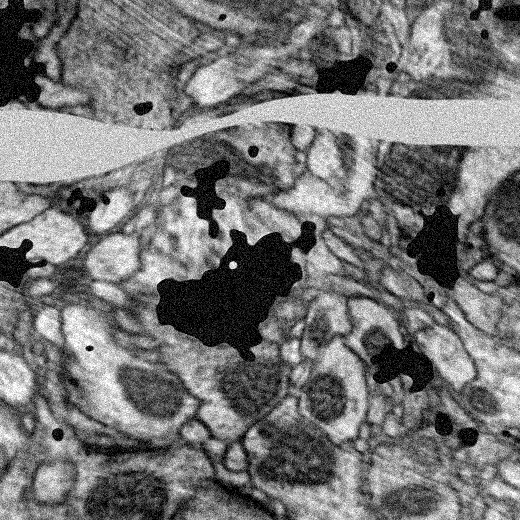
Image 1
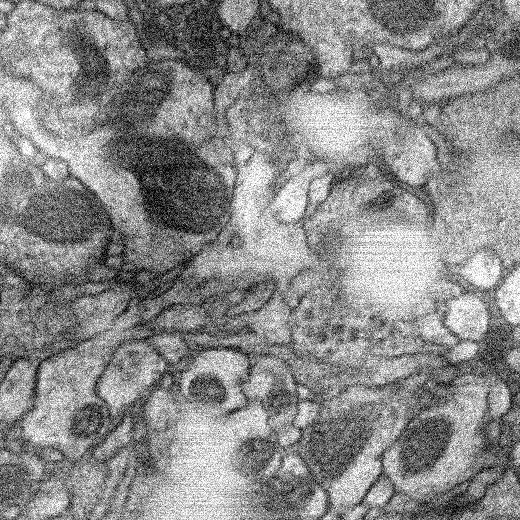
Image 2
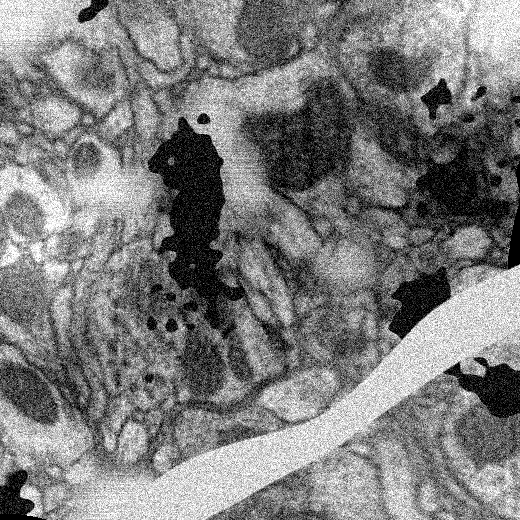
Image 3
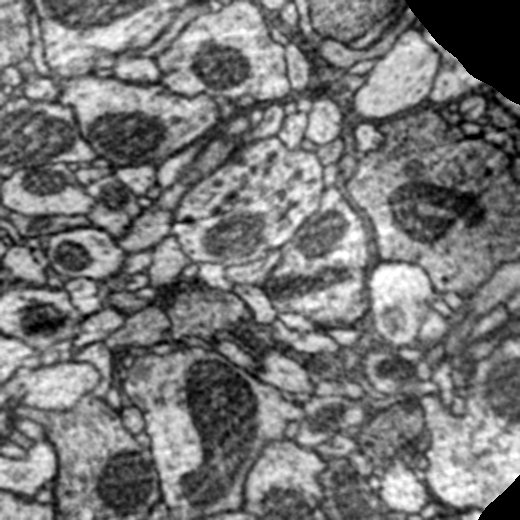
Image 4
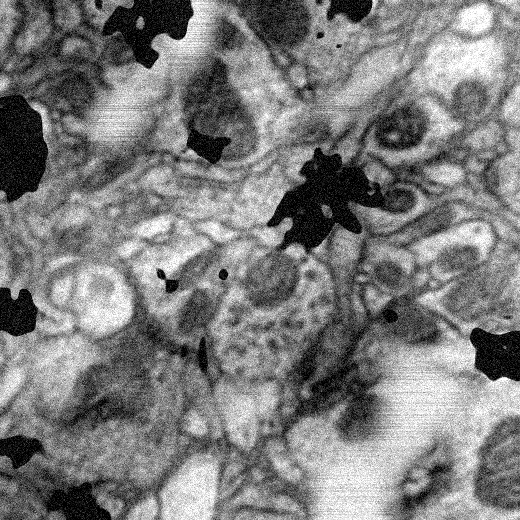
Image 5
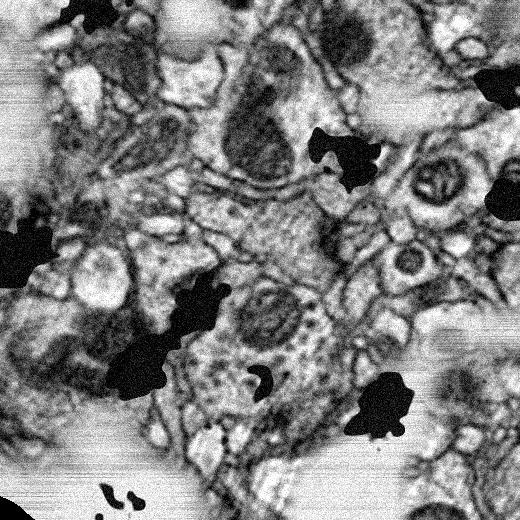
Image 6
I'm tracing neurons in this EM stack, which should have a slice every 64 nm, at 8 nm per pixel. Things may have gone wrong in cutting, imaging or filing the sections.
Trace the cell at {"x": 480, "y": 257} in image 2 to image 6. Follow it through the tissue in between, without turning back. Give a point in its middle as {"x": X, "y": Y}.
{"x": 157, "y": 434}

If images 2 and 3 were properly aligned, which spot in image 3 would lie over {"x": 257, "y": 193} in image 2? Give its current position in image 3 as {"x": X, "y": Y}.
{"x": 274, "y": 220}

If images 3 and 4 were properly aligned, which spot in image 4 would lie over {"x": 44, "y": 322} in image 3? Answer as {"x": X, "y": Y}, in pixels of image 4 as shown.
{"x": 181, "y": 141}

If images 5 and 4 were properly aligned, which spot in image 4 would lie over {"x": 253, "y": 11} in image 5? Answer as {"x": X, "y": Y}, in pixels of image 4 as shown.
{"x": 154, "y": 494}

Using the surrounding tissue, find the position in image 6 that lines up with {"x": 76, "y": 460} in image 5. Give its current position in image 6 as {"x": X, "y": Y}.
{"x": 33, "y": 412}

